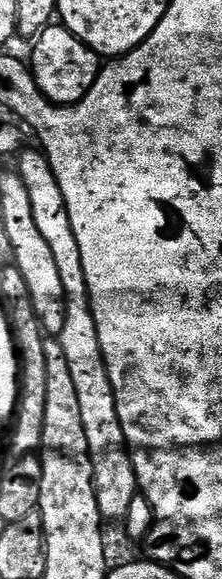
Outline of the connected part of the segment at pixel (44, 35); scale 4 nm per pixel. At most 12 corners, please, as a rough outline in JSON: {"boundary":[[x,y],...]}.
{"boundary":[[66,26],[34,39],[29,65],[50,102],[93,88],[101,58]]}

